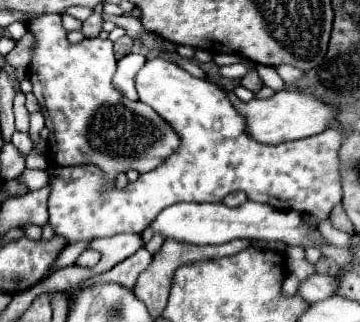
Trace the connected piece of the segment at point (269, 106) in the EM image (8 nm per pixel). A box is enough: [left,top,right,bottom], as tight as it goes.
[225,90,337,144]

